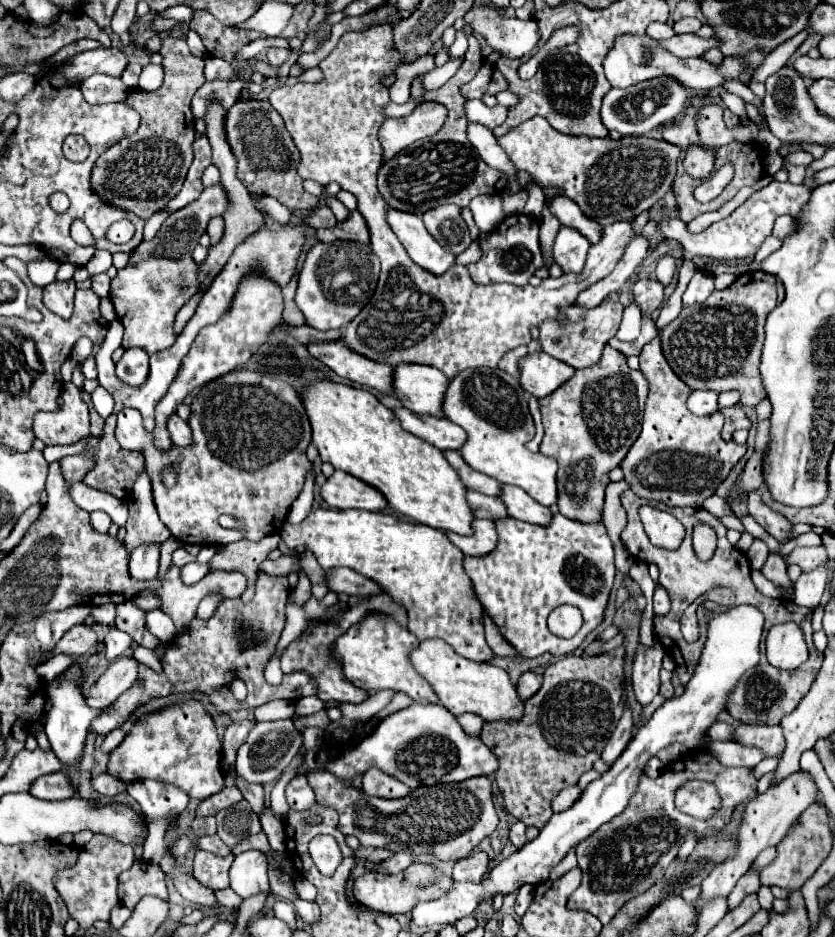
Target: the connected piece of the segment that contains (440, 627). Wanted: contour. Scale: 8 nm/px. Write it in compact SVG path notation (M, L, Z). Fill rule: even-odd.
M314 509L298 523L286 523L282 537L290 549L304 547L314 553L324 571L350 567L376 581L408 611L408 629L420 639L440 637L472 661L488 661L494 653L484 639L482 607L472 595L472 581L462 571L462 551L446 539L444 531L408 523L386 513L358 509Z

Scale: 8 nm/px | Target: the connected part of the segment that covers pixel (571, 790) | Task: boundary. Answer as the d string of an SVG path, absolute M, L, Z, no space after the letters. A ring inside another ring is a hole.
M572 785L572 787L566 787L554 801L552 801L552 809L554 811L564 811L568 809L580 795L580 787L578 785Z

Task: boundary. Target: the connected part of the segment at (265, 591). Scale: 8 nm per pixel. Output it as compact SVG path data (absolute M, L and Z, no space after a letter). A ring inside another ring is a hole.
M258 571L256 595L250 603L240 603L240 599L222 599L218 609L210 619L194 619L186 631L182 631L170 645L166 645L166 655L162 659L162 673L154 673L146 665L140 665L138 679L144 679L144 685L134 683L116 703L94 719L94 733L106 735L108 731L120 727L120 723L142 703L152 697L164 697L170 693L192 693L204 691L210 695L210 701L218 707L220 713L232 713L236 709L254 709L274 699L296 701L302 697L316 695L316 687L302 671L284 675L284 681L278 687L272 687L264 681L264 663L274 653L274 647L284 629L286 617L286 599L290 595L286 577L272 577L264 571ZM234 679L244 679L248 685L248 699L244 703L236 701L230 693L230 683Z

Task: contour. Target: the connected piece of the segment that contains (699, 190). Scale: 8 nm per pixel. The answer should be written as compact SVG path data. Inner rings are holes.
M724 165L724 167L720 167L718 171L714 171L712 177L704 179L704 181L694 189L694 197L696 197L696 201L700 201L700 203L708 203L708 201L716 199L716 197L724 191L724 187L730 183L732 175L734 175L732 165Z

